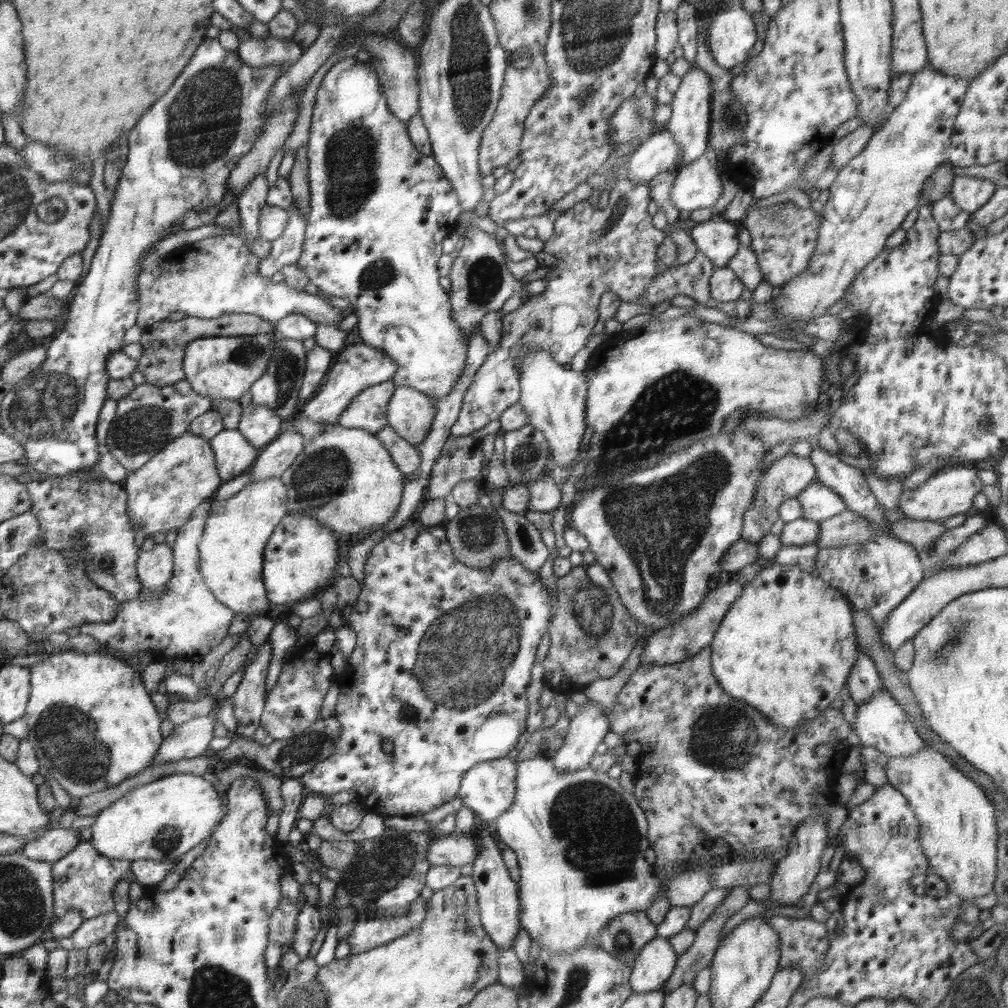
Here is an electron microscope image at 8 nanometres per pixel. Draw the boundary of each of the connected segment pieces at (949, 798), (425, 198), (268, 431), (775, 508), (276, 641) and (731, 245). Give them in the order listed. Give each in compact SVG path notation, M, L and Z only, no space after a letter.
M931 745L910 756L892 756L885 767L887 782L908 800L920 823L923 853L946 882L947 889L963 900L993 891L997 875L995 810L984 788L958 770Z
M346 57L336 62L326 73L316 92L307 154L310 158L310 213L307 216L305 239L300 258L296 262L297 266L309 276L309 282L322 290L324 294L348 299L350 302L349 311L358 315L354 331L358 341L384 351L386 356L395 362L397 367L391 378L395 386L411 386L425 395L435 396L437 400L448 396L465 367L467 336L457 327L452 318L453 310L449 294L440 284L441 276L438 272L437 262L443 253L442 241L455 230L458 216L462 214L460 199L451 180L445 177L441 166L435 161L432 154L422 154L414 148L407 132L407 125L393 116L388 109L386 96L382 91L382 85L380 85L380 77L369 61L360 62L352 57Z
M251 403L242 409L237 429L243 432L256 448L264 448L282 432L282 424L275 410L266 405Z
M789 452L786 456L773 461L756 483L755 495L744 513L741 539L758 543L763 536L770 534L772 524L779 519L781 502L796 497L816 478L815 466L809 457L800 457Z
M280 622L275 624L269 635L269 643L271 644L271 663L268 666L266 675L266 696L276 686L276 680L281 673L284 665L283 656L289 648L293 648L297 640L296 629L288 626L288 622Z
M717 216L688 232L698 250L709 258L716 268L727 266L727 262L736 256L741 245L736 223Z

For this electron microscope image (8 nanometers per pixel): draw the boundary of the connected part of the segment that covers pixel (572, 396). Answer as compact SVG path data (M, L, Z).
M528 349L519 366L519 403L528 415L529 425L541 430L551 450L551 460L558 468L567 468L577 462L582 453L580 445L587 428L585 410L587 399L587 378L583 371L575 371L570 366L556 364L552 355L542 349Z

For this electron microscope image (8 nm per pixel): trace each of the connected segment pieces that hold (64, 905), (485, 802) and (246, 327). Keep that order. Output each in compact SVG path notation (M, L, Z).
M81 841L75 850L53 862L53 892L57 918L62 918L71 908L79 910L84 921L114 910L112 889L131 870L131 862L132 860L118 860L99 854L90 841Z
M507 756L480 762L464 774L457 796L464 807L471 808L478 814L479 821L495 821L506 812L513 803L516 792L517 764Z
M232 313L218 318L198 318L188 315L178 321L161 320L158 323L144 327L139 343L143 346L143 354L137 360L137 370L140 371L146 383L165 387L185 378L183 371L184 354L186 346L193 340L204 337L220 337L230 335L256 335L275 333L271 322L254 314Z

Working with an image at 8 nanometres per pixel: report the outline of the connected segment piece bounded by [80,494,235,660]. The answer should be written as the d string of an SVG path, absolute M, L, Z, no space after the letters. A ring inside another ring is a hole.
M216 495L204 499L188 522L178 527L173 554L172 578L168 580L164 596L154 598L150 592L121 603L118 618L112 622L89 623L80 633L94 637L105 648L122 650L144 660L176 658L199 660L216 648L227 636L235 613L211 593L200 572L199 543L203 538L207 519Z

